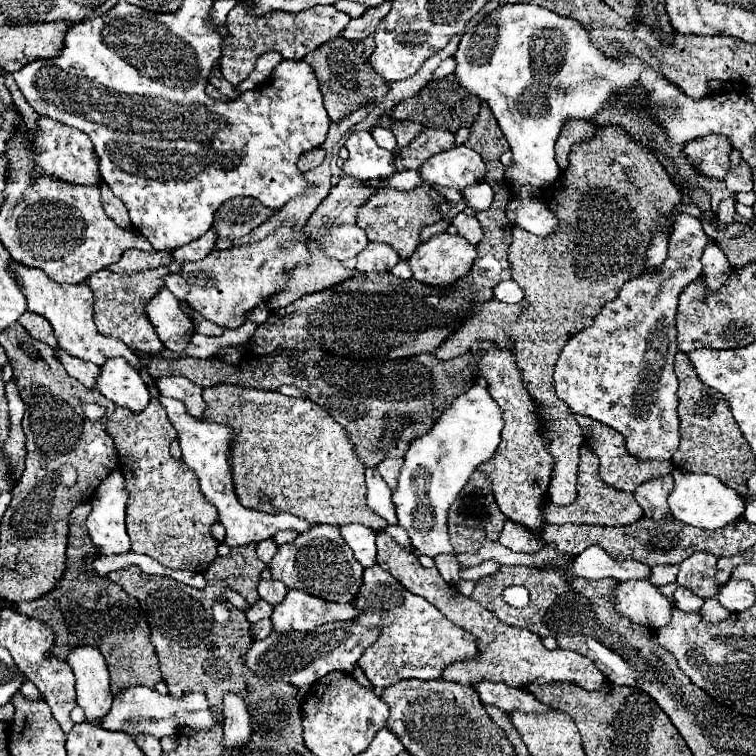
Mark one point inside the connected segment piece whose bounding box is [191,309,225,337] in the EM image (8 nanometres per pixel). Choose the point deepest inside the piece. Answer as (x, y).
(204, 326)

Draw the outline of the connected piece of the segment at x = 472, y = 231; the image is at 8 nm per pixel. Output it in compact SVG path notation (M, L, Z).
M457 215L453 219L453 227L457 229L457 233L461 237L465 237L473 245L477 245L483 237L483 233L479 229L479 221L475 221L475 217L471 217L471 215Z

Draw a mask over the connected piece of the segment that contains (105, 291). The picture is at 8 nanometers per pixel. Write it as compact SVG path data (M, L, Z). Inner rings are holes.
M177 261L169 263L167 267L157 267L157 269L147 269L139 273L113 273L113 271L99 271L89 279L89 287L95 293L95 325L101 335L117 337L121 339L129 349L133 351L147 351L147 353L159 353L163 351L163 343L157 337L145 307L147 301L151 301L159 289L165 285L165 277L171 273L179 273L181 265Z

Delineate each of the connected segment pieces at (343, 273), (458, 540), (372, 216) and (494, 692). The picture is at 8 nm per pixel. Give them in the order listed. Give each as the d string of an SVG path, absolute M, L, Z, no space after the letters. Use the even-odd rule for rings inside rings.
M309 241L307 245L311 249L311 257L315 257L311 269L295 269L295 273L291 273L291 281L287 283L287 289L271 297L269 301L271 309L287 307L299 297L317 293L319 289L329 289L331 285L337 285L339 281L351 277L351 273L357 273L357 269L343 267L341 261L331 261L329 257L323 257L323 251L313 241Z
M475 471L471 481L463 487L463 491L459 493L459 497L455 499L455 503L449 507L449 537L451 537L451 545L455 549L455 553L467 553L467 551L477 551L481 549L481 543L487 539L487 541L497 541L501 531L503 531L503 525L505 525L507 517L499 511L497 503L493 501L493 495L491 495L491 479L481 473L481 471ZM457 525L469 529L471 533L481 533L481 537L475 539L475 535L471 537L461 537L457 533Z
M381 187L357 213L357 225L361 229L365 229L369 241L379 241L379 243L387 243L391 245L401 259L409 259L411 253L417 249L419 245L419 233L423 227L433 225L437 221L441 221L441 213L439 213L439 205L441 205L443 197L433 189L433 187L423 187L423 197L421 197L421 189L413 189L413 191L399 191L399 189L391 189L391 187Z
M479 681L475 685L471 685L475 689L475 693L479 695L479 699L483 703L495 705L505 713L547 713L549 707L543 705L541 701L535 699L535 695L531 695L525 689L517 689L517 687L509 687L505 683L491 683L491 681Z

